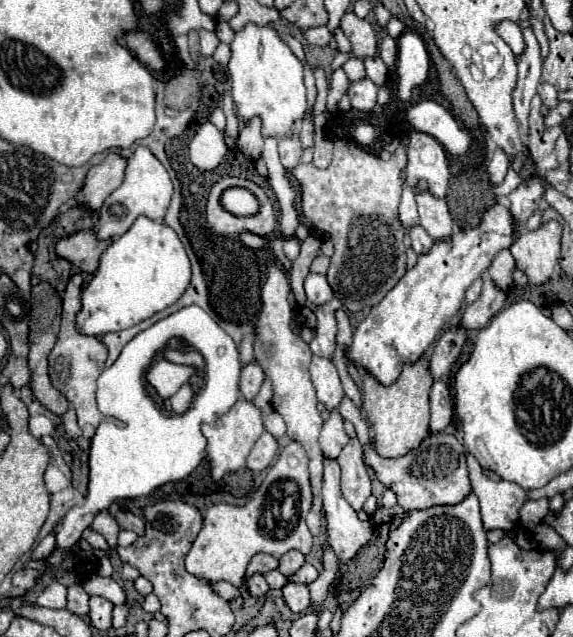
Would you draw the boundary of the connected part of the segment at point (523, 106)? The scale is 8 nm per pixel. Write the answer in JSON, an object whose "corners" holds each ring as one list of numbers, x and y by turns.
{"corners":[[521,19,519,23,521,33,523,33,523,41,525,41,525,51,519,55,517,65,519,65,519,81,517,87,513,91,513,107,515,107,515,115,521,121,521,129,523,133,527,133,527,115,529,115,529,103,533,99,533,95,537,93,537,85,539,85,539,77,541,77,541,55,539,55,539,43,535,39,535,33,529,25,527,19]]}

